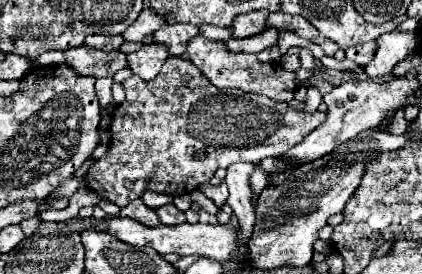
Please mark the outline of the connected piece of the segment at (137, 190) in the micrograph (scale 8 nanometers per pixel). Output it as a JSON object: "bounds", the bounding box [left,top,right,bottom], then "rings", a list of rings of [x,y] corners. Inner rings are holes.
{"bounds":[83,56,325,206],"rings":[[[171,56],[163,64],[157,78],[145,82],[139,76],[129,76],[123,82],[123,88],[127,98],[111,114],[111,144],[107,154],[95,160],[83,178],[87,190],[117,206],[127,206],[129,202],[141,198],[147,190],[169,196],[189,194],[201,184],[209,182],[217,168],[229,168],[229,164],[237,160],[261,162],[269,156],[277,158],[281,152],[293,148],[293,144],[299,144],[313,128],[317,128],[317,124],[321,124],[321,120],[325,120],[325,114],[321,112],[305,114],[289,108],[289,104],[277,104],[275,100],[263,98],[261,94],[213,88],[213,84],[209,84],[187,58]]]}

